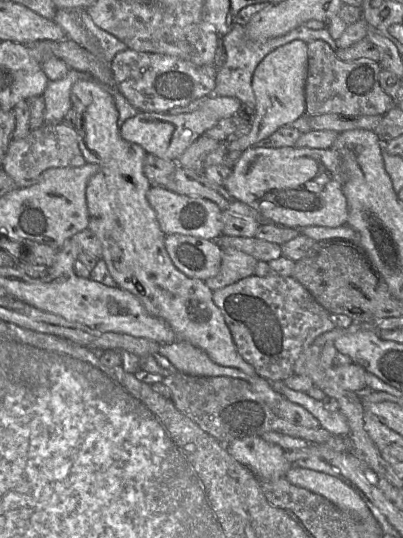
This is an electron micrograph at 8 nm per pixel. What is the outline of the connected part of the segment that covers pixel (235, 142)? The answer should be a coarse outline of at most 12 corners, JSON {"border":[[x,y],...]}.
{"border":[[307,43],[268,54],[252,76],[244,151],[305,115]]}

